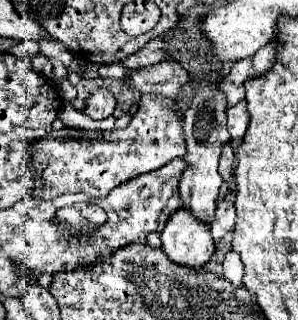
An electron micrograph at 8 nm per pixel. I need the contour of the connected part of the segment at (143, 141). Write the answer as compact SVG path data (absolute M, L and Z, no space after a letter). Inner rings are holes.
M143 94L139 110L123 130L103 132L65 126L61 130L49 130L45 138L39 138L31 154L33 196L55 200L67 192L83 192L91 198L105 198L119 184L157 170L173 158L181 158L185 152L187 144L179 102L161 94Z

